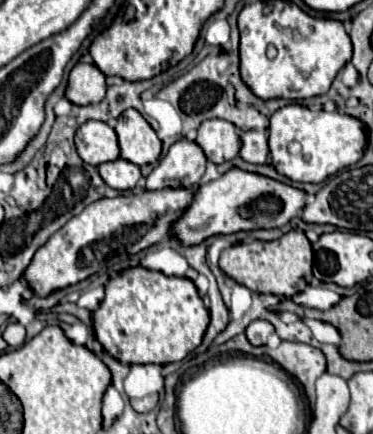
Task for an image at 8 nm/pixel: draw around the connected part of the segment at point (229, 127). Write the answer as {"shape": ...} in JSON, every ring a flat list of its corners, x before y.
{"shape":[[213,118,199,126,195,142,203,148,209,162,223,164,239,154,239,128,233,122]]}

